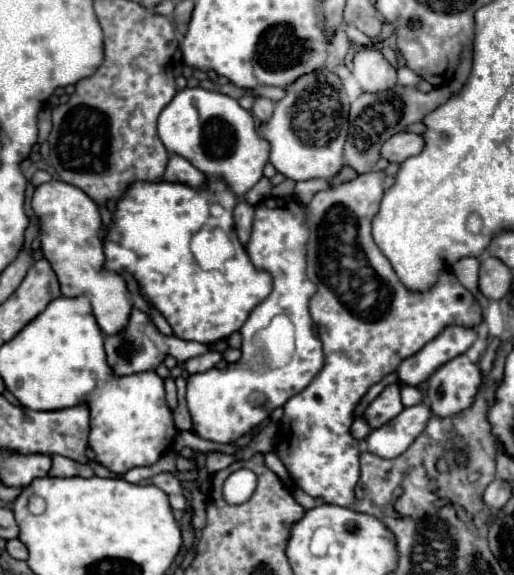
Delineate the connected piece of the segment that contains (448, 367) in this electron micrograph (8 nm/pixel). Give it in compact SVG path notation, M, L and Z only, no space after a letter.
M459 355L441 365L429 377L427 399L433 415L451 417L473 405L473 397L481 385L481 369L469 361L467 355Z

